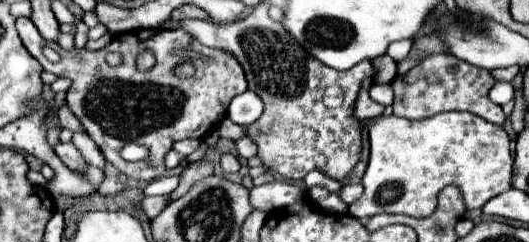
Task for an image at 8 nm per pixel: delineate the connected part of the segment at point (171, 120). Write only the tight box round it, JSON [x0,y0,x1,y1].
[16,18,246,182]

